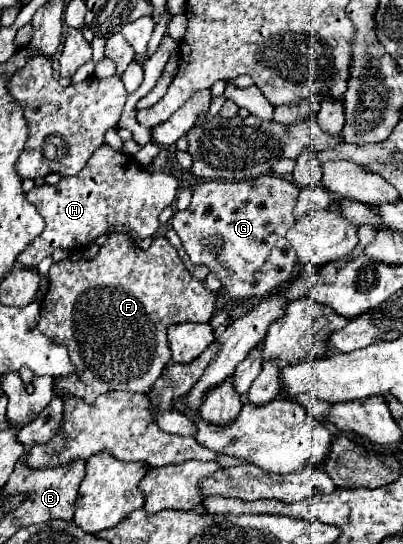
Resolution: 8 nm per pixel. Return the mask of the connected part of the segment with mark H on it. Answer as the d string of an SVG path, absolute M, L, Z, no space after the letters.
M100 145L86 167L74 177L62 177L56 185L40 185L26 193L26 199L44 217L44 231L18 255L24 267L36 267L44 257L50 257L56 249L80 253L94 239L108 233L110 227L126 227L138 239L152 237L160 227L158 215L164 207L172 205L178 193L178 181L174 175L150 173L134 157L114 151L110 145Z

